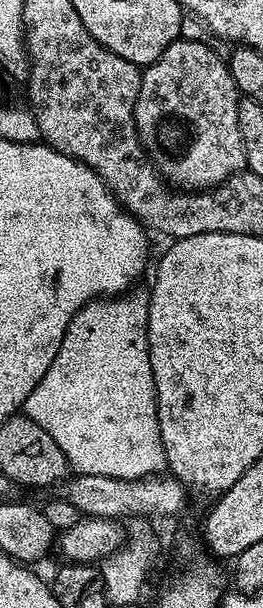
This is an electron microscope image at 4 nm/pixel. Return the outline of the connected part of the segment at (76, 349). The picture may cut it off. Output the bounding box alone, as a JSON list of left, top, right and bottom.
[24,286,167,480]

